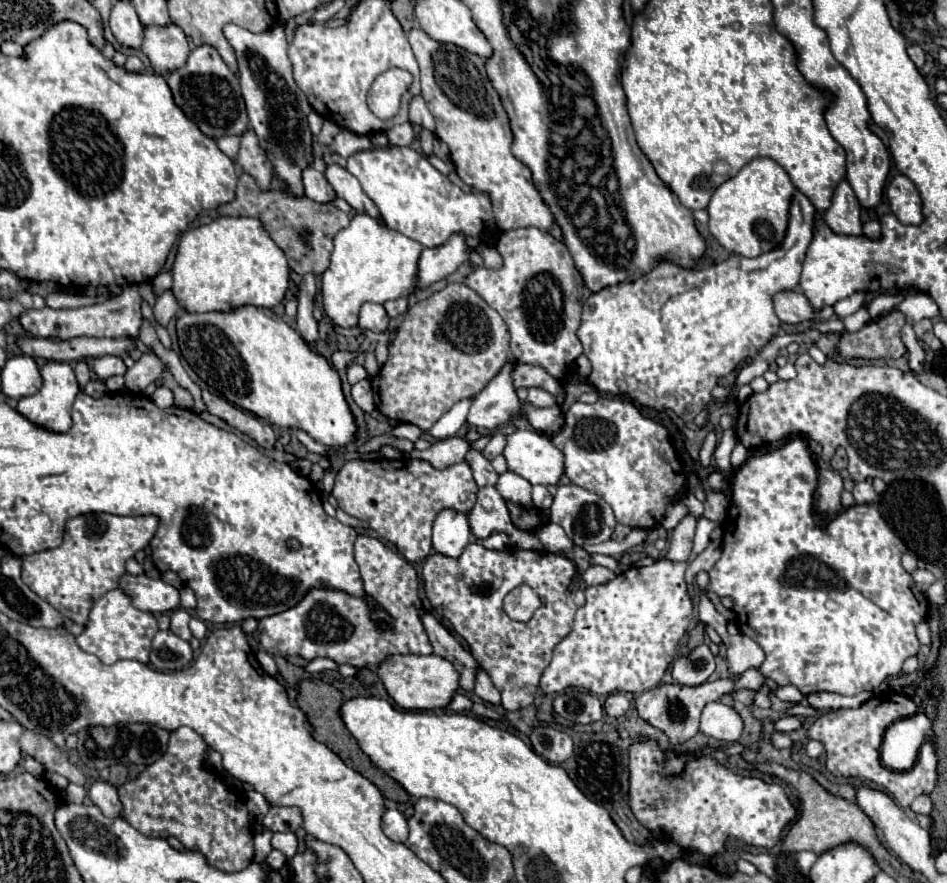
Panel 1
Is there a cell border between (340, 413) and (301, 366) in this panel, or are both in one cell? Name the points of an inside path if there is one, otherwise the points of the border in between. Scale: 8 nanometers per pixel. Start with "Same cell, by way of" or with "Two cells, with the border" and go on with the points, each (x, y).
Same cell, by way of (330, 385)

